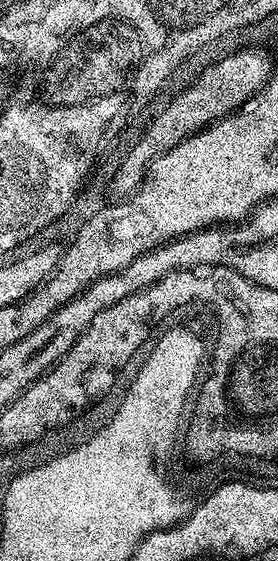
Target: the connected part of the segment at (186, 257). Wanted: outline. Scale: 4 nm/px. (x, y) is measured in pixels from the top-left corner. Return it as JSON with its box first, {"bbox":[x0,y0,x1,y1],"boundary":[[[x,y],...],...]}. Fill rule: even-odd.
{"bbox":[22,222,253,352],"boundary":[[[243,222],[234,223],[232,226],[202,228],[199,232],[178,235],[176,240],[168,240],[166,244],[139,254],[139,258],[127,262],[127,266],[123,266],[117,272],[107,274],[88,284],[78,296],[71,298],[62,308],[55,309],[42,324],[35,330],[31,330],[31,338],[37,338],[37,342],[29,344],[29,341],[24,339],[22,344],[27,346],[30,352],[39,348],[41,344],[45,344],[55,334],[67,336],[71,332],[71,340],[73,340],[77,332],[85,332],[91,326],[91,322],[109,306],[122,302],[123,298],[131,298],[131,294],[139,294],[139,290],[150,288],[162,277],[172,272],[180,272],[182,268],[198,268],[210,264],[223,264],[227,268],[233,268],[235,248],[251,246],[251,238],[253,238],[253,230],[249,230],[248,226],[247,230],[243,230]],[[231,244],[233,244],[233,250],[231,250]]]}

